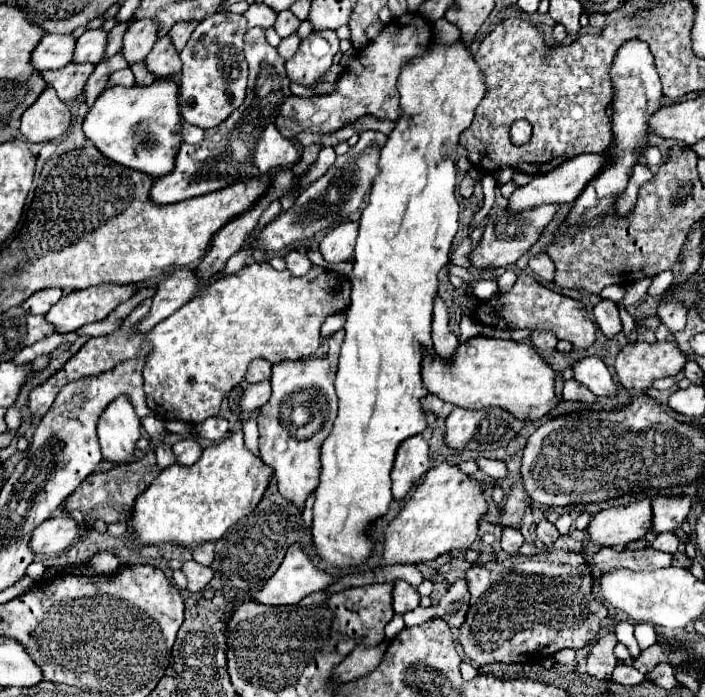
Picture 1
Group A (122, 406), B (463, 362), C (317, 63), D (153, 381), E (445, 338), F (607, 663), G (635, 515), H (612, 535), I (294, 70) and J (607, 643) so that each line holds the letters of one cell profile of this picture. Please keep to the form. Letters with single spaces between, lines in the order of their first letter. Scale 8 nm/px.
A
B
C I
D
E
F J
G H

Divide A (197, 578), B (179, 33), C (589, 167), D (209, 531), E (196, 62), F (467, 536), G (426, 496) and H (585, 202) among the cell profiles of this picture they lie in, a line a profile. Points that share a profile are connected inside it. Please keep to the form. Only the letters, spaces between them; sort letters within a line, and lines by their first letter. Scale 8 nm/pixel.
A
B
C
D
E
F G
H

